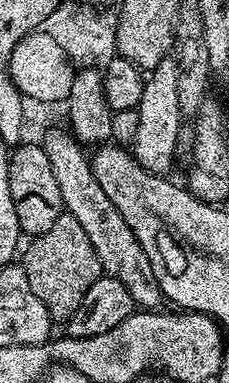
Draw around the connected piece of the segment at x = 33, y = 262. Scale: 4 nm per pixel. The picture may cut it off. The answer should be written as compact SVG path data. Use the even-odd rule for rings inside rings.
M63 213L60 217L56 217L56 222L52 224L52 229L48 229L48 233L35 235L29 242L26 252L24 252L25 247L21 252L23 255L22 259L20 255L20 266L28 277L28 285L32 285L32 293L36 293L36 297L40 297L40 301L44 301L44 309L48 309L51 320L70 319L72 313L76 313L76 305L80 305L84 293L88 293L88 285L92 285L92 281L96 281L103 274L100 261L96 257L96 249L92 249L92 241L88 241L84 229L80 226L80 221L76 221L76 217Z

